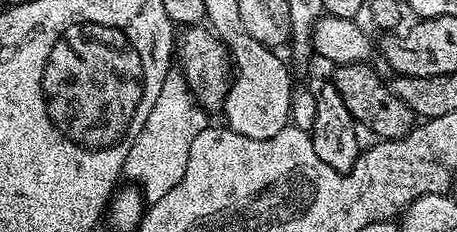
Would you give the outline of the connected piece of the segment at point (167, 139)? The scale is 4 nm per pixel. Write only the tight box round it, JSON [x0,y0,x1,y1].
[123,72,209,203]

